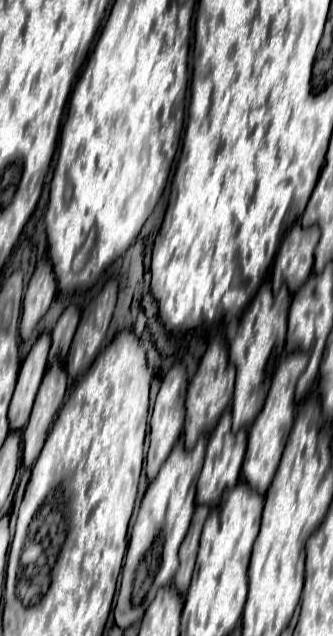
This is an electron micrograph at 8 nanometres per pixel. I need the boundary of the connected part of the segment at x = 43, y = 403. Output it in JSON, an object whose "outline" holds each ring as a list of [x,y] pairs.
{"outline":[[[49,365],[45,371],[45,377],[41,379],[41,389],[37,391],[37,401],[33,403],[33,413],[29,417],[29,425],[23,429],[23,465],[31,467],[35,463],[35,459],[39,457],[39,451],[45,443],[45,437],[53,425],[53,419],[63,403],[67,391],[67,373],[63,369],[63,365]]]}

